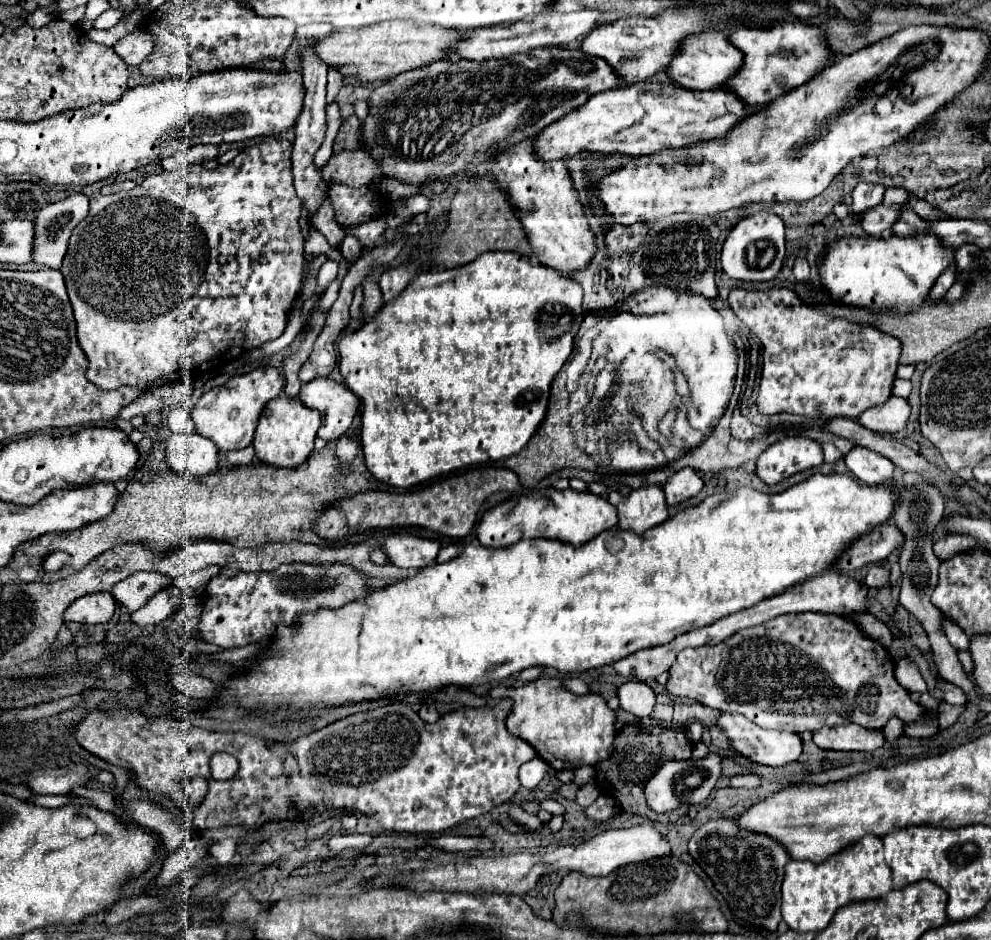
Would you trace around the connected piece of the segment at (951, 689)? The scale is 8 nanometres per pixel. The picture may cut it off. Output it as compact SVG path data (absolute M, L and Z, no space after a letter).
M939 681L937 689L939 689L939 697L943 701L953 703L953 705L967 705L967 695L959 687L955 687L955 685L947 683L947 681Z

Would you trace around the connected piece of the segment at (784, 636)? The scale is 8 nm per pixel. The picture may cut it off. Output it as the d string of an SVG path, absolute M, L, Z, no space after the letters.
M807 611L803 615L779 615L767 623L737 631L731 639L725 639L719 645L681 649L669 669L665 689L675 697L695 699L717 711L741 713L763 729L801 733L843 723L857 723L865 729L883 729L891 717L899 717L903 723L913 723L925 715L923 707L897 683L893 671L895 661L891 661L887 649L865 637L849 617Z

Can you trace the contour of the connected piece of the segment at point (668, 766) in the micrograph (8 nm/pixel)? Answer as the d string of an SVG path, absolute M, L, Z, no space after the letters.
M709 753L701 761L691 761L691 759L689 761L665 761L645 783L647 805L657 813L665 813L665 811L677 809L683 803L703 803L709 797L715 783L719 781L719 777L721 777L721 759L715 753Z

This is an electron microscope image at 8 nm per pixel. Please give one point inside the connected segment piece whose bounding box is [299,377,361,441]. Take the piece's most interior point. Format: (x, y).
(338, 406)

